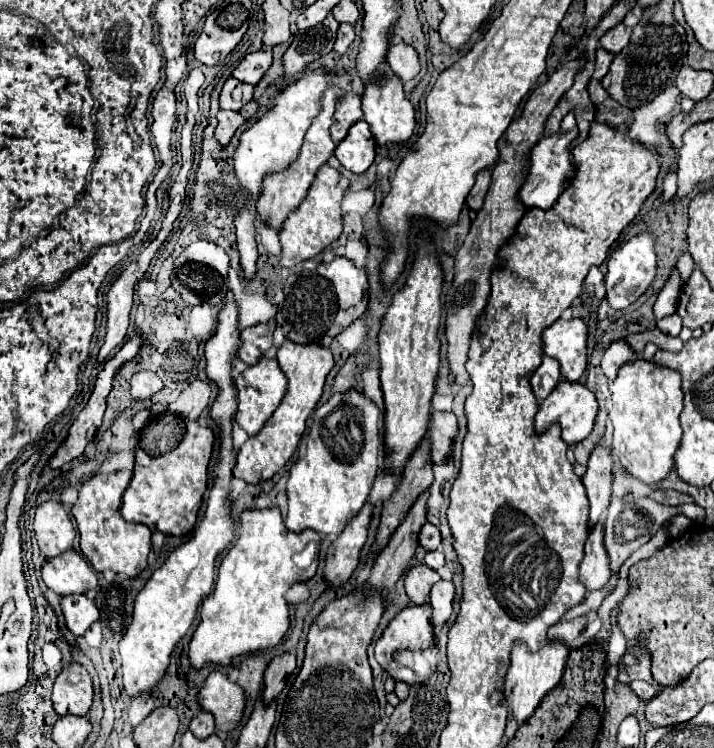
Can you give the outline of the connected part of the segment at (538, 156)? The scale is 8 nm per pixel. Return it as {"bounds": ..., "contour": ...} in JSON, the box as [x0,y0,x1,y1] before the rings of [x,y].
{"bounds":[521,112,579,208],"contour":[[[569,112],[561,126],[559,132],[555,132],[553,136],[541,138],[537,142],[537,146],[531,150],[531,170],[529,170],[529,180],[525,182],[525,188],[521,188],[521,198],[525,200],[527,208],[551,208],[557,198],[565,192],[565,188],[569,188],[569,184],[573,184],[573,178],[577,174],[577,164],[573,162],[573,154],[569,150],[569,146],[577,140],[579,128],[575,122],[575,114]]]}

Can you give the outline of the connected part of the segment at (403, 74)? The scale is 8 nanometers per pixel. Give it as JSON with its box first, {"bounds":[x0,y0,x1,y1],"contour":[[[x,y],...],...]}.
{"bounds":[387,42,419,82],"contour":[[[403,42],[389,46],[387,64],[391,66],[393,74],[401,82],[407,82],[407,80],[411,80],[411,78],[415,78],[419,74],[419,58],[417,58],[417,52],[411,46],[403,44]]]}

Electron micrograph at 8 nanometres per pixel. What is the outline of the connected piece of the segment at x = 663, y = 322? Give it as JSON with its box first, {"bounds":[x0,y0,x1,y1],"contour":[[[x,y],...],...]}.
{"bounds":[657,314,681,336],"contour":[[[677,314],[665,316],[665,318],[657,320],[657,328],[659,328],[663,334],[669,334],[669,336],[679,336],[679,332],[681,332],[681,318],[679,318]]]}

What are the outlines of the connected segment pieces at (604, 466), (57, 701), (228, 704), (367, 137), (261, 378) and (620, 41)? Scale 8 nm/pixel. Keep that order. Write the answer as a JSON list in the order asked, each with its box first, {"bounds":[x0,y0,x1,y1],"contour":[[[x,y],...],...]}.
[{"bounds":[581,444,611,528],"contour":[[[599,444],[587,464],[587,472],[581,478],[583,486],[587,488],[587,498],[589,498],[589,506],[591,506],[591,514],[589,514],[589,528],[593,528],[601,514],[607,510],[609,502],[611,502],[611,458],[609,454],[603,450],[603,446]]]},{"bounds":[53,664,93,716],"contour":[[[71,664],[61,670],[53,686],[53,708],[59,716],[85,716],[91,708],[93,684],[81,664]]]},{"bounds":[199,670,245,732],"contour":[[[213,670],[199,690],[199,706],[215,716],[217,730],[231,732],[241,720],[245,708],[245,692],[239,684]]]},{"bounds":[335,120,375,174],"contour":[[[359,120],[349,128],[349,134],[337,146],[335,156],[339,158],[343,168],[347,168],[355,174],[365,172],[371,166],[371,162],[375,158],[375,140],[373,140],[373,134],[365,120]]]},{"bounds":[235,358,287,436],"contour":[[[261,358],[255,366],[249,366],[235,380],[235,388],[239,392],[239,408],[237,408],[237,414],[235,414],[235,422],[249,436],[255,436],[257,432],[261,432],[265,422],[271,418],[271,414],[277,410],[279,402],[283,400],[285,390],[287,390],[287,378],[285,378],[285,374],[281,372],[281,368],[279,368],[279,364],[275,360]]]},{"bounds":[599,24,631,54],"contour":[[[619,24],[619,26],[615,26],[613,30],[605,32],[605,34],[599,38],[599,44],[601,44],[601,48],[607,48],[609,52],[619,54],[619,52],[629,44],[629,38],[631,38],[631,30],[625,28],[625,24]]]}]

